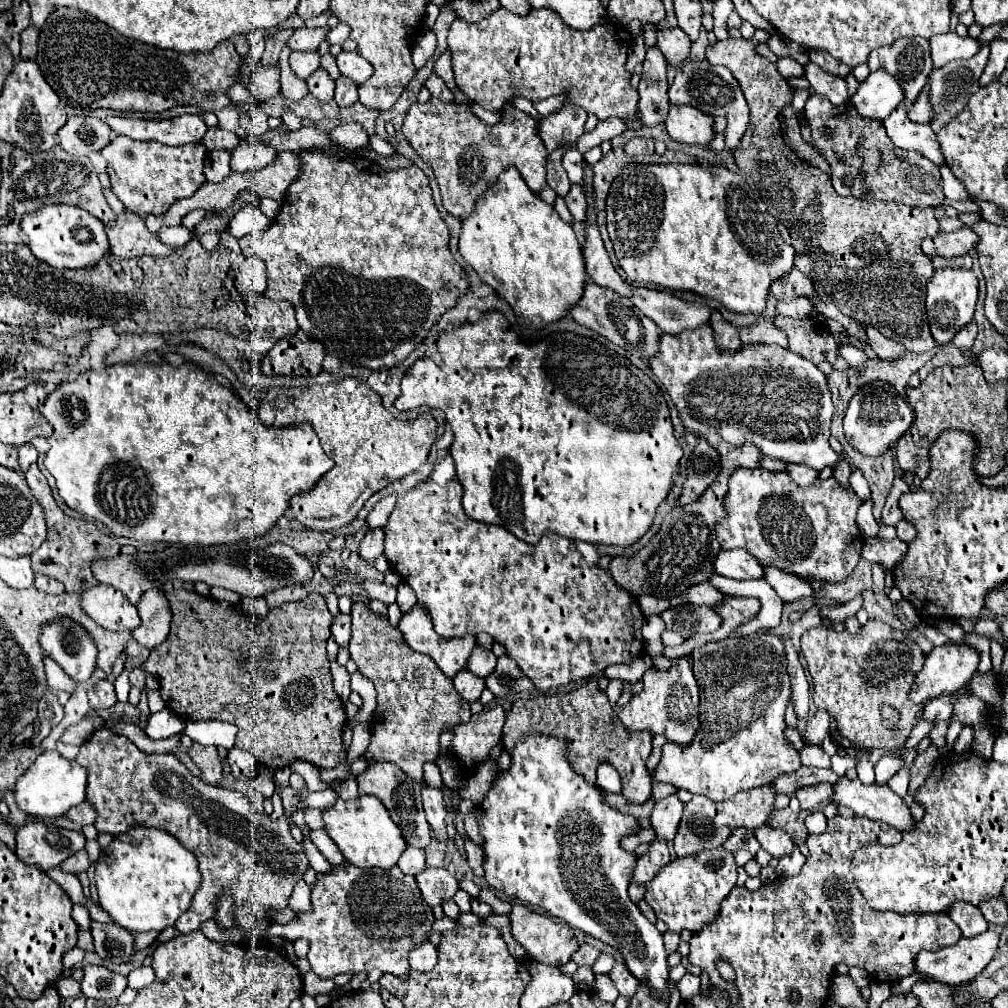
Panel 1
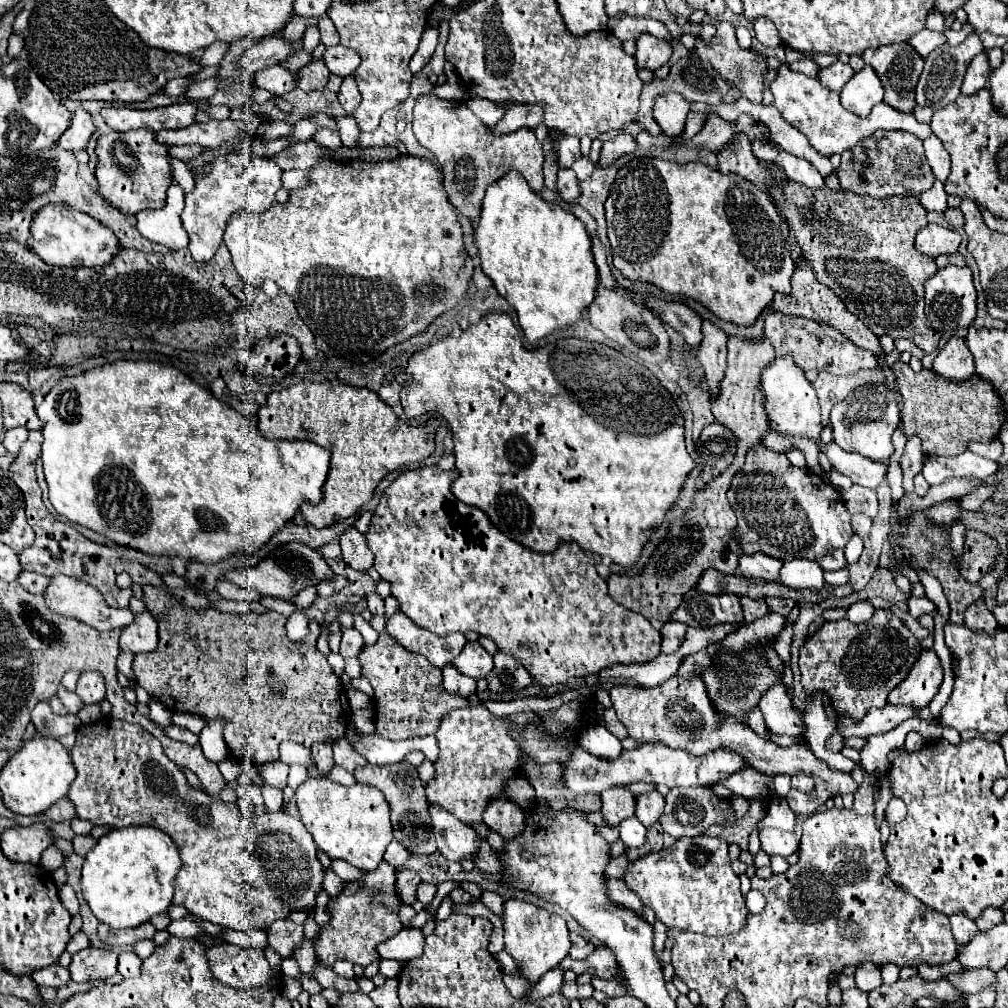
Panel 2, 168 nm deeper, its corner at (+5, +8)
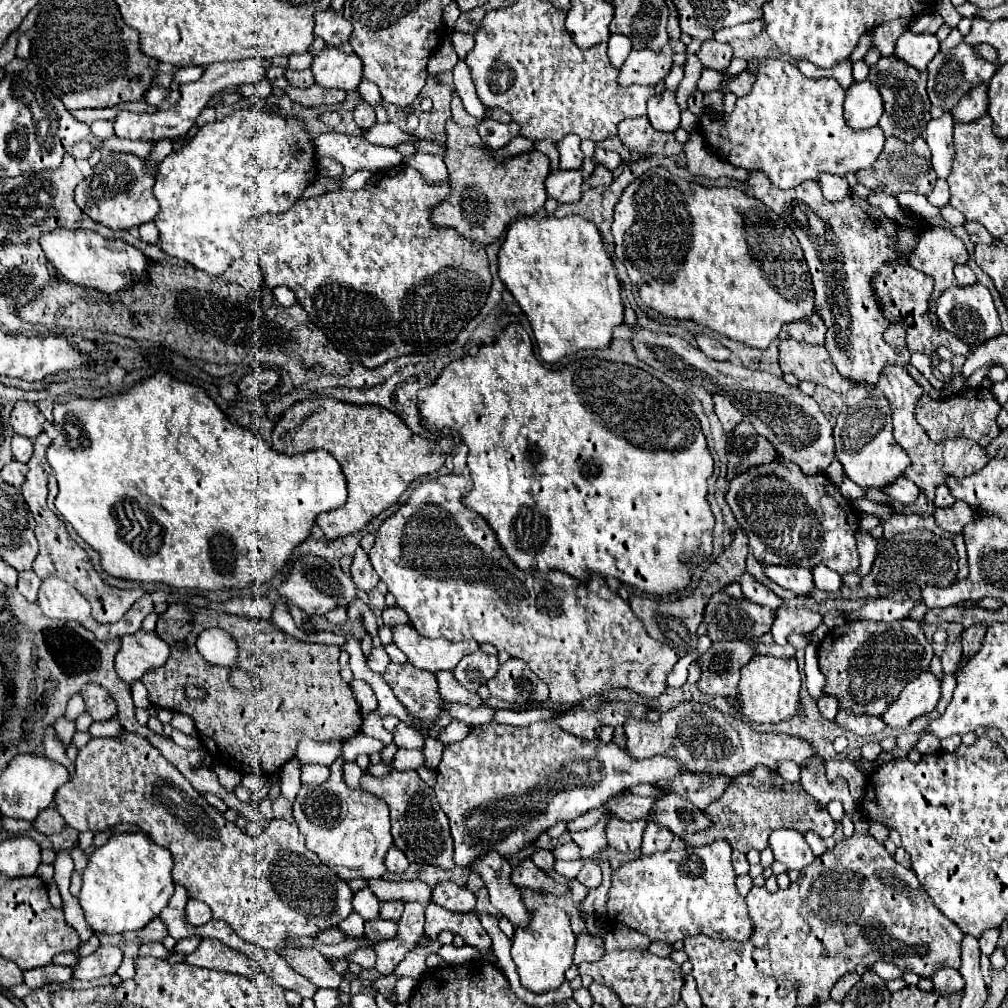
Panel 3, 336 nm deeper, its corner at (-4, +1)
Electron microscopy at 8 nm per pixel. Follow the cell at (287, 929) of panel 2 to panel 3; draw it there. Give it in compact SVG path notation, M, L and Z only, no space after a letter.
M285 947L285 961L305 979L315 983L317 987L331 987L339 989L343 977L333 971L327 959L323 959L315 949L299 949L299 947Z

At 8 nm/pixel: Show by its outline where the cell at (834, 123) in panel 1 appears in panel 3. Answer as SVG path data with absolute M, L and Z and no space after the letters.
M889 137L885 141L885 147L883 147L879 159L869 169L857 171L857 181L877 193L883 191L883 193L897 195L903 191L911 191L911 193L927 195L933 191L937 177L935 177L935 171L931 165L931 151L927 149L927 143L923 141L923 137L917 137L911 145L907 145L895 137Z

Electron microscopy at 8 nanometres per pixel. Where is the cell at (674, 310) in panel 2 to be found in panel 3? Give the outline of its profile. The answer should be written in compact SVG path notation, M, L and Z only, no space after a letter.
M697 335L697 345L699 349L707 355L707 357L713 357L713 359L719 359L719 361L727 361L731 351L727 347L723 347L717 339L713 337L705 337L705 335Z

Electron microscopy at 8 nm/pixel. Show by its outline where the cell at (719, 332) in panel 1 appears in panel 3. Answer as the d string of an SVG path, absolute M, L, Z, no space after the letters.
M713 395L715 401L715 413L723 425L723 431L729 435L733 431L733 427L737 423L741 423L743 413L739 413L739 409L735 409L735 405L731 405L727 395Z

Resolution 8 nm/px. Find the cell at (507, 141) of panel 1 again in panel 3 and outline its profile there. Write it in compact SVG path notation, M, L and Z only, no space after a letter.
M447 121L447 155L445 163L449 169L449 197L441 207L431 209L431 223L437 229L451 227L461 237L491 245L501 233L507 229L509 221L523 215L535 215L543 209L547 193L543 189L543 181L549 173L549 157L541 151L529 151L511 159L505 159L501 169L497 169L497 161L491 159L479 145L483 145L477 129L461 127L455 121Z

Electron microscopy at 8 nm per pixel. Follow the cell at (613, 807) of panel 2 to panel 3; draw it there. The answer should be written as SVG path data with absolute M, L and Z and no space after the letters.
M619 819L611 821L611 825L607 827L609 847L613 847L621 853L639 853L645 825L647 825L647 821L643 821L643 819L633 821L633 823L627 823L627 821L623 823Z

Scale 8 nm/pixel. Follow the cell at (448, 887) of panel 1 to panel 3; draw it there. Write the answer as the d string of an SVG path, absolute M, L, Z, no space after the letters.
M387 901L387 903L381 903L381 913L379 917L381 919L391 919L391 921L397 921L403 913L403 901Z

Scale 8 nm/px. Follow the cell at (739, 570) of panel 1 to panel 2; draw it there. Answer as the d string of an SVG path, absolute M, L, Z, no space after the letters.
M762 552L756 554L740 554L738 560L738 570L742 572L742 576L746 578L754 578L754 580L768 580L774 582L774 578L778 576L778 566L782 566L782 560L770 558Z

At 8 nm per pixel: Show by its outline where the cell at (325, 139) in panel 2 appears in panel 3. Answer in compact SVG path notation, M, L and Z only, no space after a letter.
M323 133L315 139L317 157L333 157L345 167L345 177L359 169L389 169L403 161L403 155L395 147L383 147L369 143L363 137L351 137L343 133Z

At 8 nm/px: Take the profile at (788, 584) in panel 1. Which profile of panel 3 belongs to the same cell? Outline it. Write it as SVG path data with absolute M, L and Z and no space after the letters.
M825 565L815 567L815 569L813 569L813 577L815 577L817 589L823 589L823 591L833 591L833 593L837 593L839 587L843 585L843 583L841 583L841 575L835 573L835 571L831 571L831 569L827 569Z

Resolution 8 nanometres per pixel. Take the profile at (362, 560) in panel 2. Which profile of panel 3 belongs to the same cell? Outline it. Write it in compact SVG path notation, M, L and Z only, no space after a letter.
M359 547L359 549L355 551L355 555L353 555L351 577L353 577L353 581L355 581L355 587L361 589L361 591L365 591L365 593L371 591L371 589L375 589L377 583L379 583L379 575L375 573L375 569L373 569L367 553L365 553L361 547Z

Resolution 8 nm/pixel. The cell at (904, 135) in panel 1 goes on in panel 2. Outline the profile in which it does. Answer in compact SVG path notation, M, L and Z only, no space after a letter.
M782 64L782 68L778 70L778 78L776 78L776 82L772 82L772 94L774 94L774 106L780 110L782 118L788 124L792 124L794 128L798 128L808 138L808 142L824 156L842 154L844 150L848 150L850 146L854 146L868 134L874 134L874 130L882 130L882 128L884 130L906 130L920 140L926 140L932 134L928 124L920 124L912 114L894 110L892 106L888 106L884 102L876 104L872 108L870 116L858 118L840 104L840 98L836 92L820 86L820 82L816 78L810 78L802 72L790 70L788 64Z

